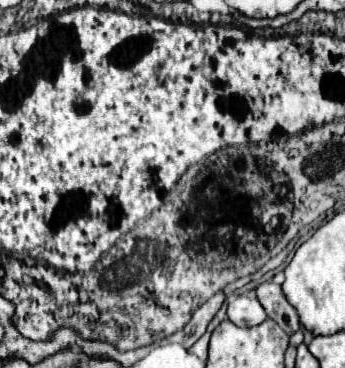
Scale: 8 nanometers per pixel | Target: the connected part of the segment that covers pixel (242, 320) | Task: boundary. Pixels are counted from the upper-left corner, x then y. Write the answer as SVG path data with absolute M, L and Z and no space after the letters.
M254 294L250 296L234 296L228 302L228 318L236 324L236 326L256 326L262 324L268 314L262 308L262 304L258 302L258 298Z

